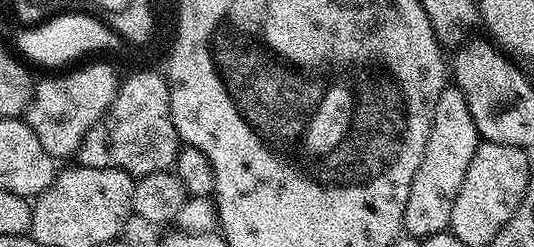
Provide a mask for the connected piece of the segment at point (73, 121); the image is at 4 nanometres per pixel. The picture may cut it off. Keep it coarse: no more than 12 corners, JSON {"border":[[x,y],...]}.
{"border":[[108,64],[33,87],[26,122],[57,162],[75,157],[114,102]]}

